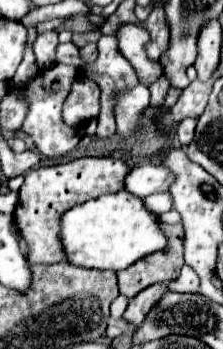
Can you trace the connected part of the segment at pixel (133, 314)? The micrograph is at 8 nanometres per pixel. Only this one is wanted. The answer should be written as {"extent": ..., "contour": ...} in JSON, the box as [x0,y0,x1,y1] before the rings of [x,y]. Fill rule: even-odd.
{"extent":[123,282,169,326],"contour":[[[161,282],[161,284],[151,284],[145,290],[141,290],[139,294],[135,294],[129,300],[127,310],[123,312],[123,320],[129,324],[139,326],[143,322],[143,316],[147,316],[147,312],[151,310],[151,304],[155,304],[155,300],[159,296],[163,296],[163,292],[167,292],[167,284],[169,282]]]}

